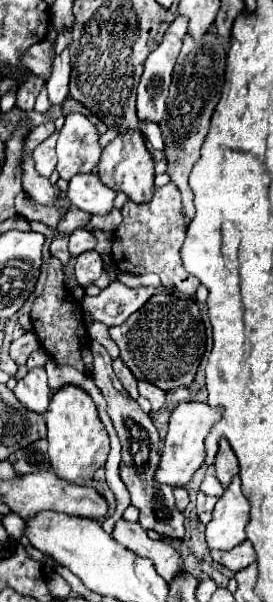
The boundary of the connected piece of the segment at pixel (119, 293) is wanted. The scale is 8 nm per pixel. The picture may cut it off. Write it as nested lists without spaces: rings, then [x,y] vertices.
[[[112,282],[98,296],[86,296],[84,308],[92,314],[94,320],[106,326],[118,326],[126,322],[130,314],[140,310],[150,296],[154,296],[156,288],[128,288],[122,282]]]

